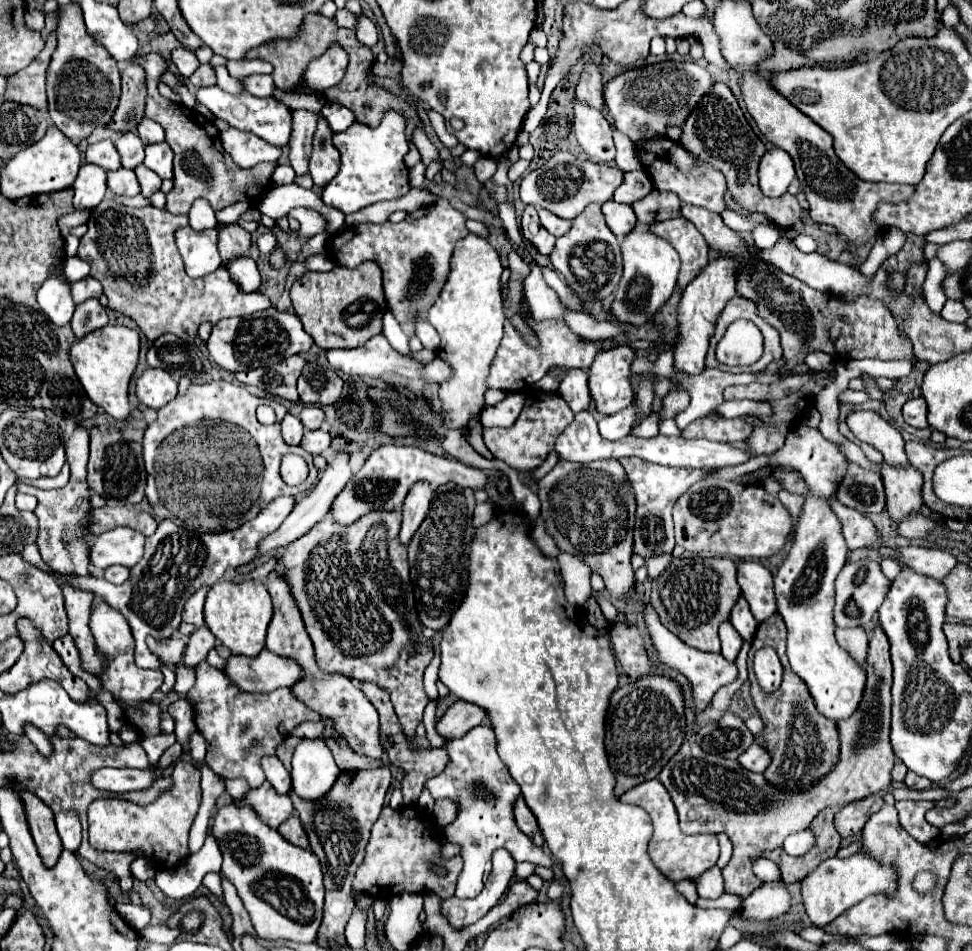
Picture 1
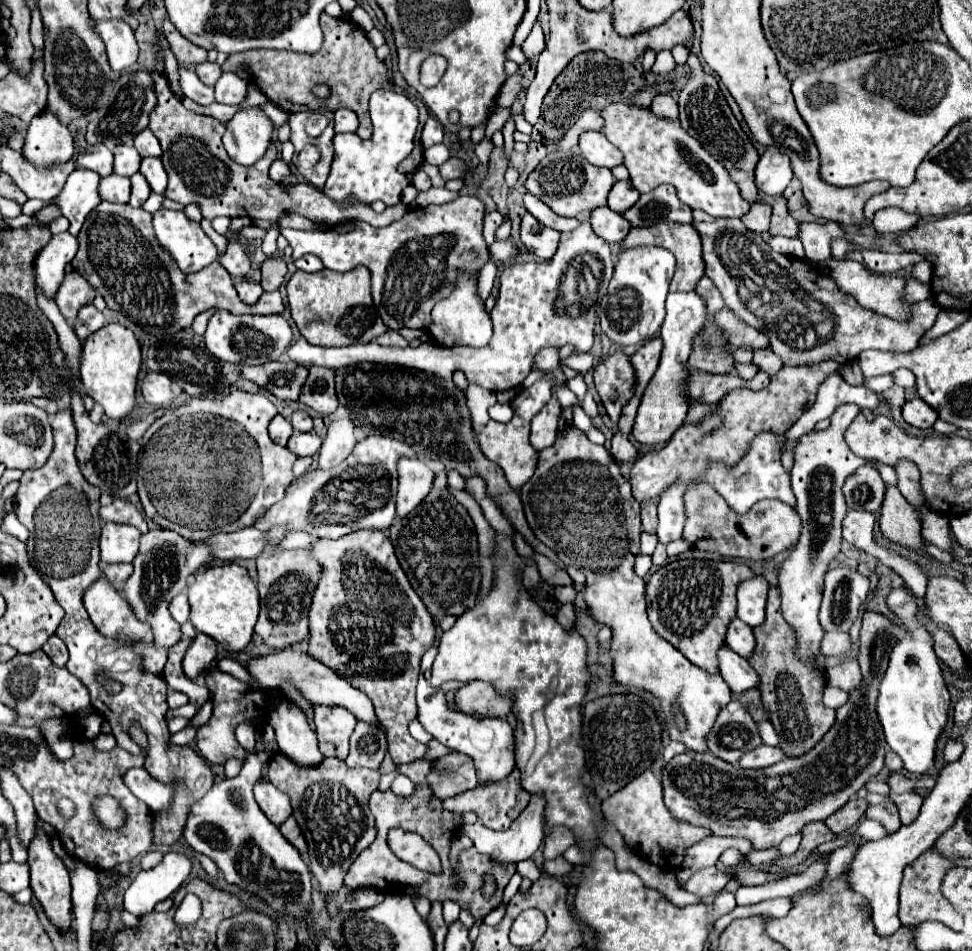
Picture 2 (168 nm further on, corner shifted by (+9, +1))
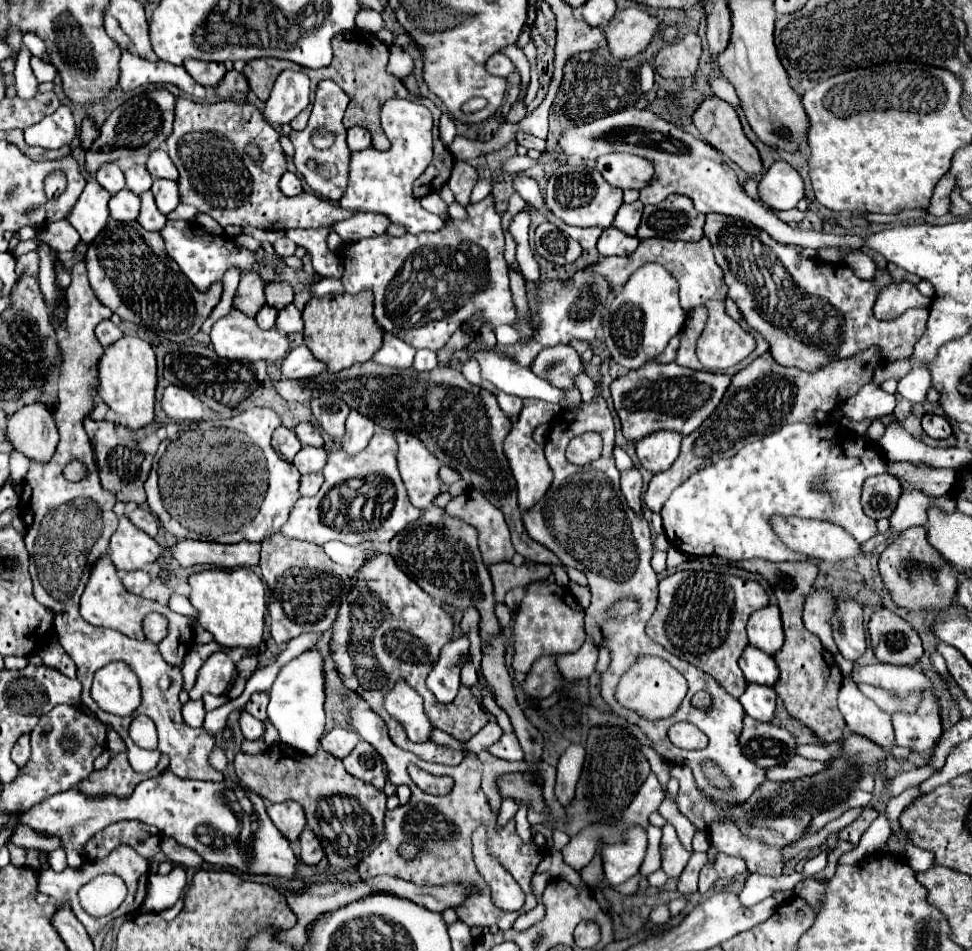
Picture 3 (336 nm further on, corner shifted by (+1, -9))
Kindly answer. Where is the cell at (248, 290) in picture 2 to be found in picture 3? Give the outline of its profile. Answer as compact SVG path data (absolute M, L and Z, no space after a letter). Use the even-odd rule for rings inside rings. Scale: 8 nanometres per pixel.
M264 305L258 313L256 313L256 323L262 327L262 329L272 329L274 327L274 321L276 321L276 309L272 309L270 305Z

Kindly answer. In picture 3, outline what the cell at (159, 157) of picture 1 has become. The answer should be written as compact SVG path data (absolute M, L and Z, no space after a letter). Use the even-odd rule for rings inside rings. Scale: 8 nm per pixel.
M154 179L152 189L156 205L160 209L160 213L170 213L180 201L178 201L178 183L176 181L168 181L168 179Z

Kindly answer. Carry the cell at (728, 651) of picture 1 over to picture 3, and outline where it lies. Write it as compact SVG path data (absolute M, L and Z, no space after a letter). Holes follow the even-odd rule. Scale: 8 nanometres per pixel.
M746 683L746 691L740 695L740 703L742 703L746 715L750 715L758 721L770 721L774 717L776 693L774 693L774 689L768 689L768 685Z

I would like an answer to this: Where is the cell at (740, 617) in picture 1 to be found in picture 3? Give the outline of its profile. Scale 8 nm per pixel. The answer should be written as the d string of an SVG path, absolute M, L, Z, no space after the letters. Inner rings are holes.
M746 645L740 657L740 669L744 671L746 681L760 683L760 685L774 685L778 679L778 667L772 657L768 657L762 649L754 645Z

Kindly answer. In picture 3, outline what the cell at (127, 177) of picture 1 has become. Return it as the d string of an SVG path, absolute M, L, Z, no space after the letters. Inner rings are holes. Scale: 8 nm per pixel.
M122 189L116 195L112 195L110 203L110 215L116 221L134 221L140 211L140 197L134 195L130 189Z

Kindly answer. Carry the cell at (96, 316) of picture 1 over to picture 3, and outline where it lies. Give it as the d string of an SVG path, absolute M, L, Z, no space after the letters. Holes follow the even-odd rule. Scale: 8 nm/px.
M102 321L98 327L96 327L96 337L98 337L98 341L104 345L104 347L108 347L108 345L112 345L114 341L118 341L120 337L122 337L122 331L112 323L112 321Z

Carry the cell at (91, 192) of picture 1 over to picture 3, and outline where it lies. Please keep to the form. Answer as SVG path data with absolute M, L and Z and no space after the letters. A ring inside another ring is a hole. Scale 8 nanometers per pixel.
M92 177L86 183L84 191L80 193L76 205L72 207L72 213L68 213L66 219L80 233L84 243L90 243L106 225L110 215L108 199L110 199L110 193Z

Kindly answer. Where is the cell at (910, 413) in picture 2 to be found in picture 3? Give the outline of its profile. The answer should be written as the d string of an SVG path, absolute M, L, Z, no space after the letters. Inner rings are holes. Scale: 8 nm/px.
M926 413L922 417L922 429L926 435L934 437L934 439L946 439L952 435L952 425L946 417L934 415L934 413Z

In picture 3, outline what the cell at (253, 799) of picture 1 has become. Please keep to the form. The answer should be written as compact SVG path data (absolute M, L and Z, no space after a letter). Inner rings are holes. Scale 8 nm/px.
M284 801L284 803L272 803L268 809L268 815L272 819L272 823L284 833L284 837L288 841L296 841L298 835L302 833L302 829L306 827L306 817L304 811L300 809L300 805L296 805L296 801Z

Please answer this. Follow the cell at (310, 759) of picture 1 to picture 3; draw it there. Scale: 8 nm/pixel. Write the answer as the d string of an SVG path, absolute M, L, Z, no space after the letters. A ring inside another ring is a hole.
M304 651L280 669L270 691L268 719L284 745L304 755L314 755L318 751L324 733L324 673L322 657L316 651Z

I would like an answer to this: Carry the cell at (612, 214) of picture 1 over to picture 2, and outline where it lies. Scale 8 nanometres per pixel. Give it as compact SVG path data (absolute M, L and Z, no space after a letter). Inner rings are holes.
M610 207L594 209L590 215L590 225L592 231L608 243L620 243L630 231L630 223L624 219L624 215L614 213Z

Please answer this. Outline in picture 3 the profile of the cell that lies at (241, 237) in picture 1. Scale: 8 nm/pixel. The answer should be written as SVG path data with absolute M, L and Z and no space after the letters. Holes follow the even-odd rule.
M248 271L242 275L240 285L238 285L238 301L234 305L238 305L246 315L254 317L256 309L260 309L260 305L264 305L264 287L266 283L260 279L260 275Z

